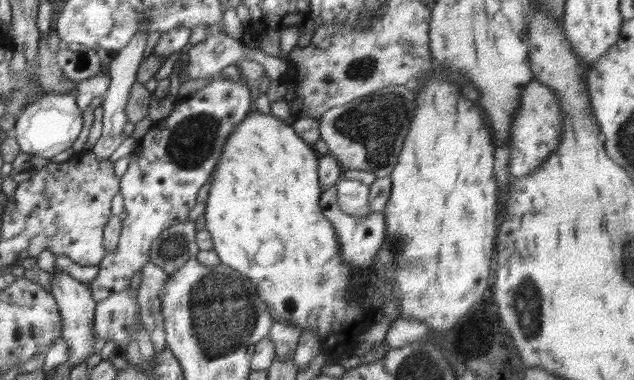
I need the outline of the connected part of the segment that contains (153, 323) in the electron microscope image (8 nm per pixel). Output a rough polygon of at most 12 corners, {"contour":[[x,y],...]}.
{"contour":[[152,262],[139,271],[140,320],[154,350],[167,346],[160,289],[168,274]]}

